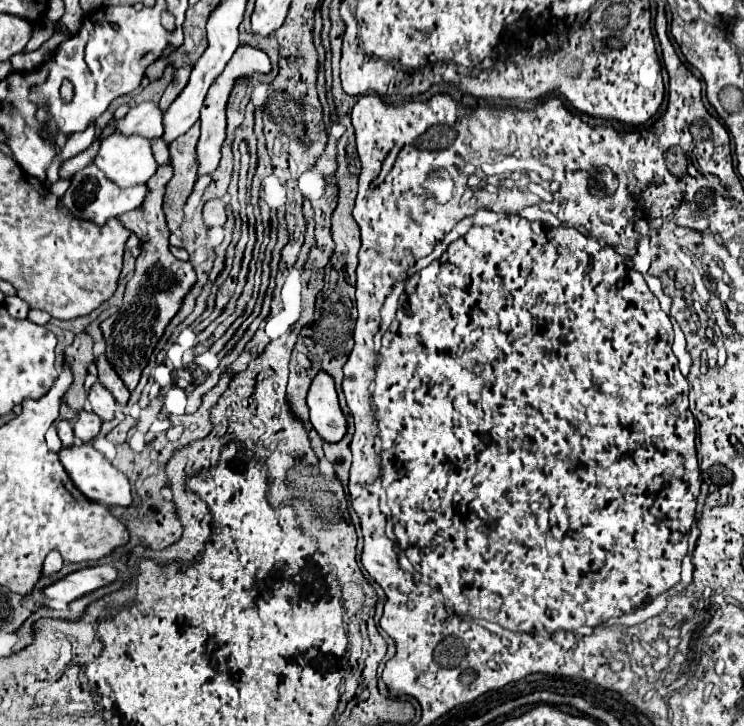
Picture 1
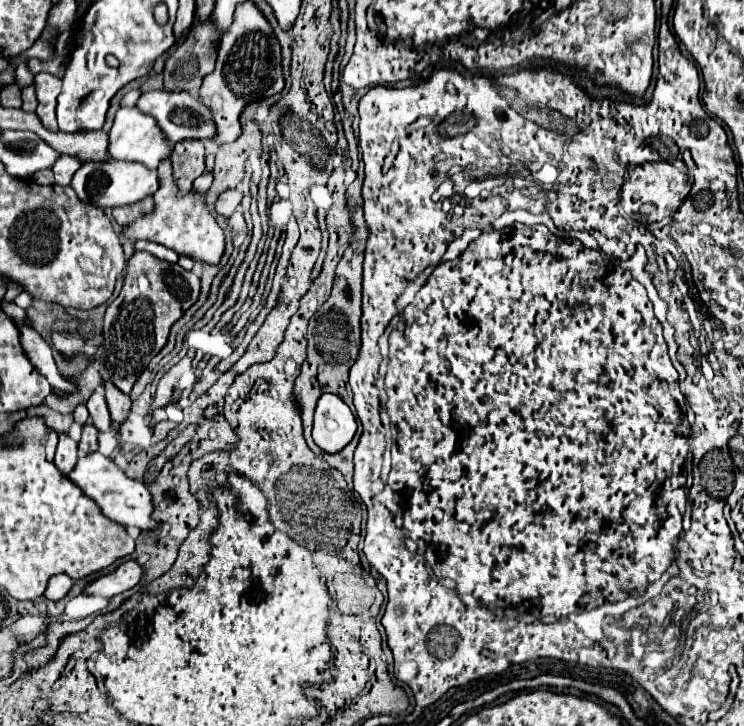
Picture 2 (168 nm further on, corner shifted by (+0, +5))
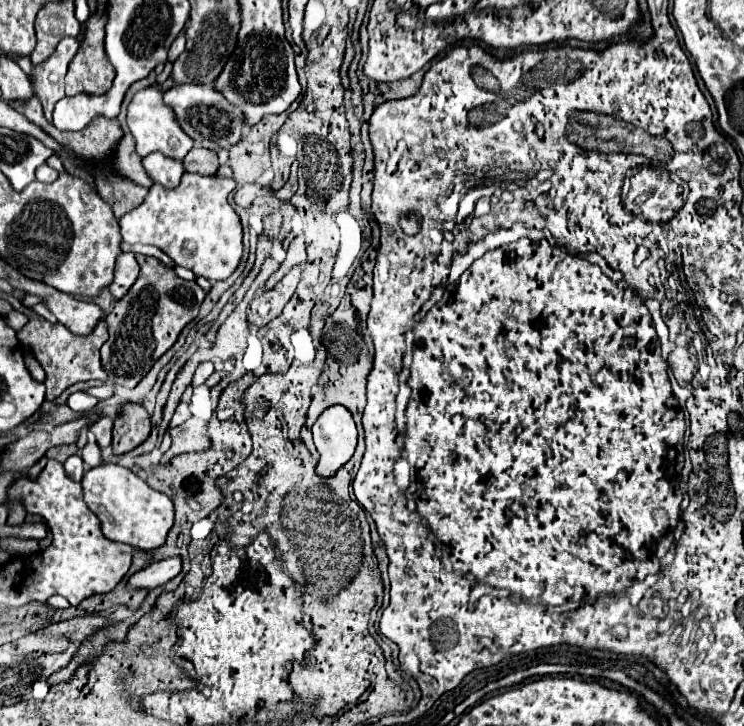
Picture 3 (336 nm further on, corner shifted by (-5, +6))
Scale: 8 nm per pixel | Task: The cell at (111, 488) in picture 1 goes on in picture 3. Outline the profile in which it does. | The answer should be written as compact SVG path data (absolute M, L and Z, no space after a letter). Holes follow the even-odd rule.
M102 462L100 466L84 472L82 488L84 502L100 518L102 532L106 538L130 544L140 550L154 550L164 544L166 534L174 524L172 500L166 494L150 488L132 470L120 464Z

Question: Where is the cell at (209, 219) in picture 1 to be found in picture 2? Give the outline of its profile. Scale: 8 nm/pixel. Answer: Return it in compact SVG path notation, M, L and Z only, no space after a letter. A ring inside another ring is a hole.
M229 189L229 191L221 193L217 199L217 211L225 217L231 217L233 211L239 207L241 199L243 199L243 193L239 189Z

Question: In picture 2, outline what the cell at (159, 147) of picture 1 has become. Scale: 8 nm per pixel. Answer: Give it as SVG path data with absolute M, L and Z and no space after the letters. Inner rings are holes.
M169 161L161 163L159 175L161 175L161 187L153 195L153 201L155 201L153 211L135 219L129 225L123 225L123 235L131 243L139 239L147 239L147 241L155 241L173 249L177 255L185 255L185 257L191 257L195 261L203 261L209 265L219 265L225 253L225 233L217 225L211 211L207 209L205 195L196 193L192 189L189 193L181 193L171 175Z

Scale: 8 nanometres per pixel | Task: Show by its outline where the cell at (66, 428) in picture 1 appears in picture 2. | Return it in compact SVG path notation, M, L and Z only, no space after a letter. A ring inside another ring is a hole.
M61 435L59 437L59 445L57 445L57 453L55 453L55 465L63 475L69 475L77 463L79 457L79 449L77 443L69 437L69 435Z

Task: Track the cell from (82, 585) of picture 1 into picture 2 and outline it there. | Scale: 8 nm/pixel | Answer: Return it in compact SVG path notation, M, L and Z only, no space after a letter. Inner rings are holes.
M125 561L115 569L111 575L99 577L87 587L89 595L101 595L101 597L113 597L123 591L129 591L143 579L143 567L137 561Z

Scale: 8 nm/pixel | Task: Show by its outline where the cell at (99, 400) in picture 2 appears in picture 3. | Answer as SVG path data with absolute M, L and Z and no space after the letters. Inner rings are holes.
M110 416L98 418L98 422L94 422L94 426L90 426L90 430L94 432L100 448L110 446L110 442L112 442L112 418Z

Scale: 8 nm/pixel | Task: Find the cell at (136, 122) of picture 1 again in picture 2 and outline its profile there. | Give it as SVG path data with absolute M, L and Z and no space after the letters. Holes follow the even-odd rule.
M165 89L149 91L139 97L137 107L141 111L149 111L149 115L157 119L157 125L173 145L185 139L203 141L203 139L213 139L217 135L217 125L213 123L213 115L209 107L205 107L203 101L199 97L193 97L189 91L165 91Z

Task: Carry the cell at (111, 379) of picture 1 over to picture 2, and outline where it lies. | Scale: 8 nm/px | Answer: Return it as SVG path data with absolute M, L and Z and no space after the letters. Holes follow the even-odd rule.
M105 381L105 399L107 399L107 407L111 413L111 423L113 429L119 431L119 427L127 421L129 417L129 409L131 409L131 399L129 395L117 391L117 387L113 387L113 383Z

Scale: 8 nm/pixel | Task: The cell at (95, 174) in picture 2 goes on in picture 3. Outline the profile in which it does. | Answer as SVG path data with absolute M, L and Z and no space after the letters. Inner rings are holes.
M160 152L142 158L142 166L146 174L154 180L154 184L162 184L164 188L176 188L180 184L180 176L184 174L182 160L166 158Z

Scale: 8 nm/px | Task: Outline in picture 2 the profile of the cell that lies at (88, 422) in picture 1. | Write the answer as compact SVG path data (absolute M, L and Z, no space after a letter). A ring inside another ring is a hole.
M93 425L83 427L83 435L79 441L79 453L81 455L89 455L89 453L97 451L97 435L99 435L99 431Z

